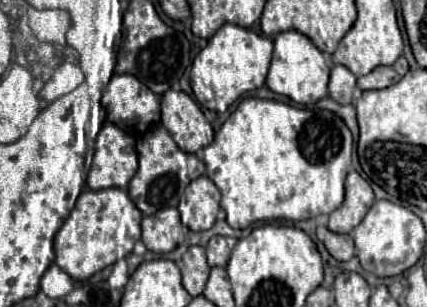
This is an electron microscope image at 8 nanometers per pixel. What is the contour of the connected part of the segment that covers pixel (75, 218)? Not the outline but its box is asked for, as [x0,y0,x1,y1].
[54,190,142,280]

